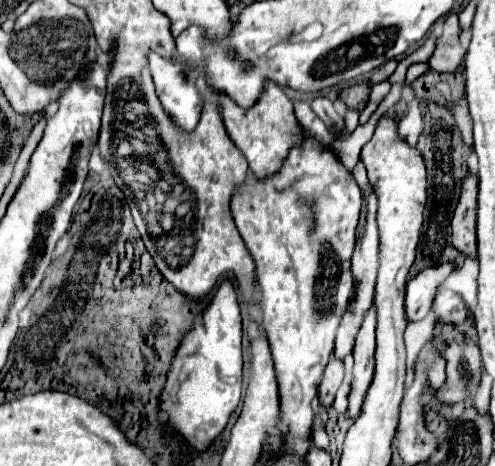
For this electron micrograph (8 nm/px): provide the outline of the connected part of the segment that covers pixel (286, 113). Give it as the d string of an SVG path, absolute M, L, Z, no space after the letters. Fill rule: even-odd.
M271 80L265 82L263 92L251 108L237 106L225 92L219 92L219 102L223 108L223 122L231 140L239 146L249 162L249 170L257 178L275 174L281 168L281 160L287 156L289 148L299 142L299 122L293 114L293 104L285 92Z

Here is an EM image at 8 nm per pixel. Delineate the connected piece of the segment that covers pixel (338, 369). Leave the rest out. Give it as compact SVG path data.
M331 360L325 368L325 374L323 374L323 380L319 384L319 402L323 406L331 406L333 400L335 400L335 394L339 390L343 382L343 362L341 360Z

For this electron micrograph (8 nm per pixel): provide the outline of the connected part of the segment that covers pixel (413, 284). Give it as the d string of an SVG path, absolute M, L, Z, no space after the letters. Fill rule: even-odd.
M443 262L431 268L421 270L417 276L411 278L407 284L407 300L405 300L405 314L407 320L421 320L431 312L431 300L435 300L435 292L439 284L455 270L455 262Z

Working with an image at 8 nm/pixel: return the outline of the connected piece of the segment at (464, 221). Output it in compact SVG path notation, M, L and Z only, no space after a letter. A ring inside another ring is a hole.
M467 174L463 188L461 188L461 198L455 208L453 220L451 220L451 240L453 246L461 252L475 254L477 252L477 236L475 236L475 218L477 218L477 176Z

